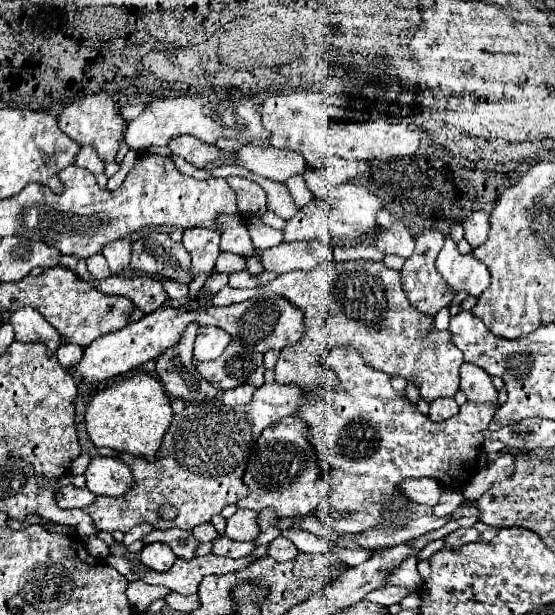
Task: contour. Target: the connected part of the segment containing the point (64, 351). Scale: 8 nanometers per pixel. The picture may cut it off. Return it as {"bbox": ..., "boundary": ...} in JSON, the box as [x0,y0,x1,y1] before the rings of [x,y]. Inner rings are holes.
{"bbox":[58,345,82,369],"boundary":[[[60,345],[58,347],[58,361],[64,369],[70,369],[72,365],[78,365],[78,361],[82,359],[82,351],[78,345]]]}

